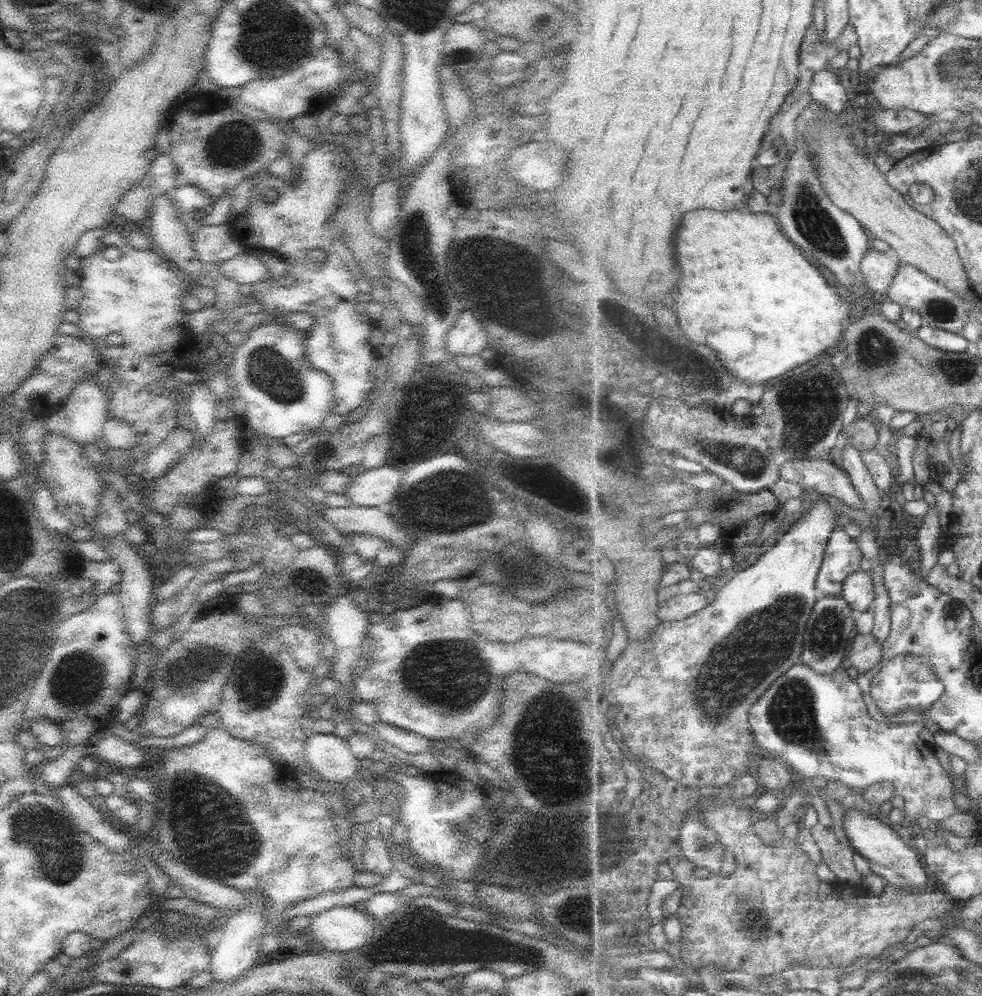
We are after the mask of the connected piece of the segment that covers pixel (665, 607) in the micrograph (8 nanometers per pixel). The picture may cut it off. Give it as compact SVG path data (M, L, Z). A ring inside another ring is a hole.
M702 592L696 594L677 594L670 597L666 601L662 601L660 605L660 618L663 622L680 621L699 613L708 605L708 598Z

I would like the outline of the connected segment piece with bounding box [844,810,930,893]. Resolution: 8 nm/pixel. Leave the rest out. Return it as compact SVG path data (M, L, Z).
M848 811L845 817L844 828L854 850L867 858L873 872L885 878L890 885L914 893L924 893L930 883L928 883L928 872L920 860L918 849L914 850L912 846L908 846L906 840L902 840L902 836L892 826L888 826L886 821L871 818L864 811Z

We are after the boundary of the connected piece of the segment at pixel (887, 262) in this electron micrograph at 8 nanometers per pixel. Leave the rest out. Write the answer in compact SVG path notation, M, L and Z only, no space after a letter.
M874 249L864 260L863 274L867 279L868 289L873 296L885 298L901 270L901 260L894 260L885 252L876 252Z

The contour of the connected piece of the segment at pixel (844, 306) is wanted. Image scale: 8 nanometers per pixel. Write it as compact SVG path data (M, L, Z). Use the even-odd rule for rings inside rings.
M745 207L736 210L708 210L700 209L696 212L688 212L684 216L684 224L680 228L680 234L676 236L676 256L680 264L680 286L674 293L673 311L678 314L679 322L683 333L689 340L696 344L702 344L712 348L724 365L728 367L730 373L734 373L739 382L746 384L765 384L772 378L784 376L786 372L806 364L808 360L814 360L822 356L824 352L835 352L844 346L844 337L847 325L850 324L858 315L863 312L859 304L849 298L844 292L840 291L837 286L832 286L832 278L825 270L818 270L808 258L806 252L802 252L792 240L785 234L783 228L778 224L778 216L768 213L749 212Z

